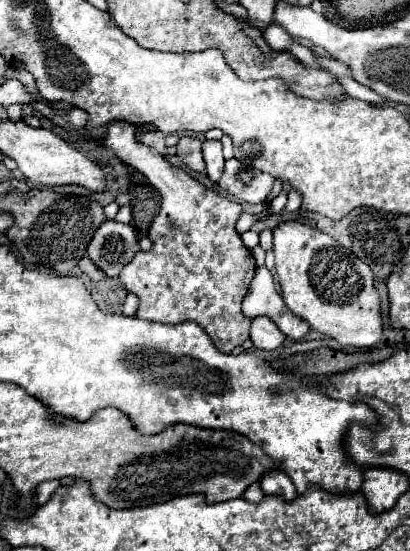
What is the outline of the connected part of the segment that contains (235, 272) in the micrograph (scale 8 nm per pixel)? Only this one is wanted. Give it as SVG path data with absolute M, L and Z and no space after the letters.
M113 122L109 126L107 136L101 140L95 140L95 144L115 152L125 164L143 172L149 178L151 186L161 196L161 212L149 228L149 238L153 242L153 248L149 252L139 252L133 258L133 262L129 262L129 266L121 270L119 280L131 294L139 298L137 318L149 320L149 322L161 322L161 324L181 324L191 320L203 328L203 332L213 340L217 350L221 350L223 354L229 354L235 346L241 346L249 338L251 318L243 314L241 302L247 296L247 290L257 270L251 250L245 248L245 244L241 242L241 236L235 230L235 222L241 214L241 204L225 198L215 190L205 188L199 180L191 178L185 170L171 166L165 156L137 142L135 132L137 128L131 124L127 126L125 122Z

